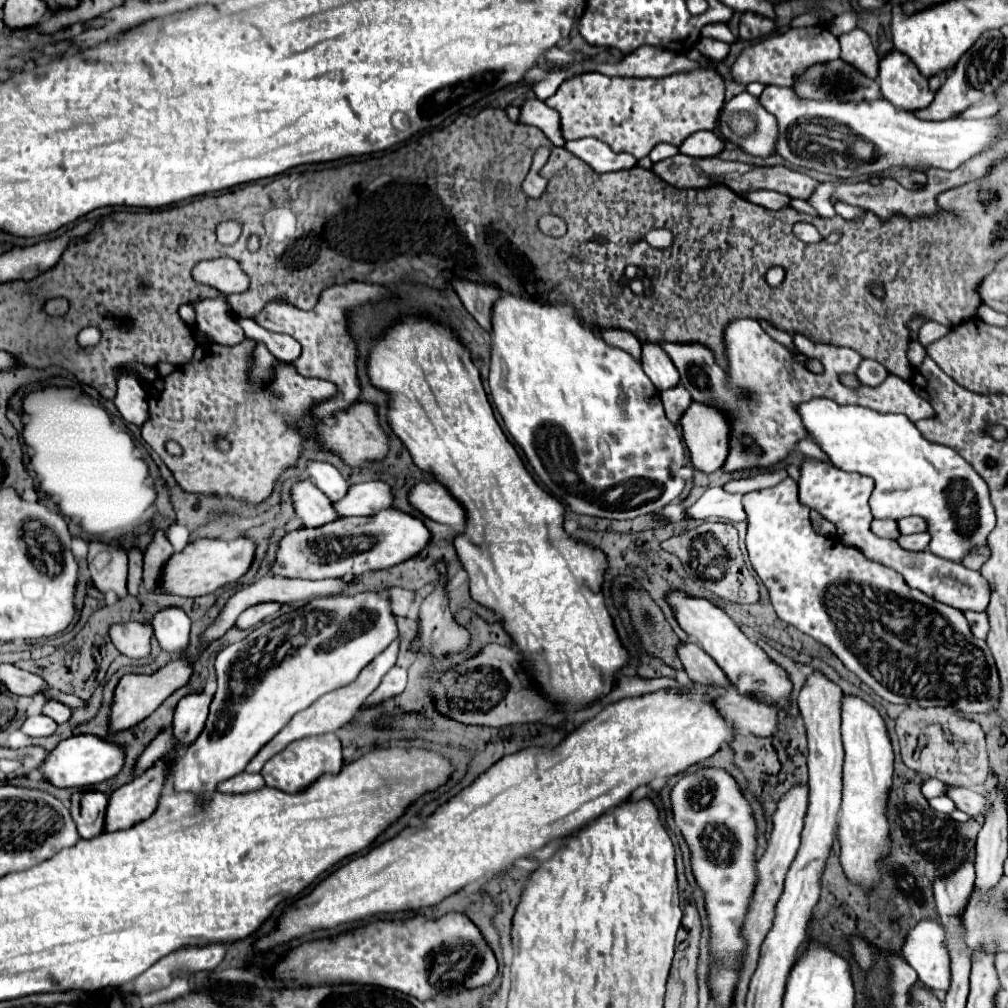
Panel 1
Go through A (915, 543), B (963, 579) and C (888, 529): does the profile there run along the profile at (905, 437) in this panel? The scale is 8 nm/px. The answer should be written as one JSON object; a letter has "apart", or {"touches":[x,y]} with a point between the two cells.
{"A":{"touches":[930,539]},"B":{"touches":[861,474]},"C":{"touches":[886,518]}}

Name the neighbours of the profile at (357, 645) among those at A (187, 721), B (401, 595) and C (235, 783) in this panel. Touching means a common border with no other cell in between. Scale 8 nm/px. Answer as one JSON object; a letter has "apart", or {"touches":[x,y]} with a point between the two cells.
{"A":{"touches":[202,726]},"B":{"touches":[390,604]},"C":{"touches":[229,778]}}

